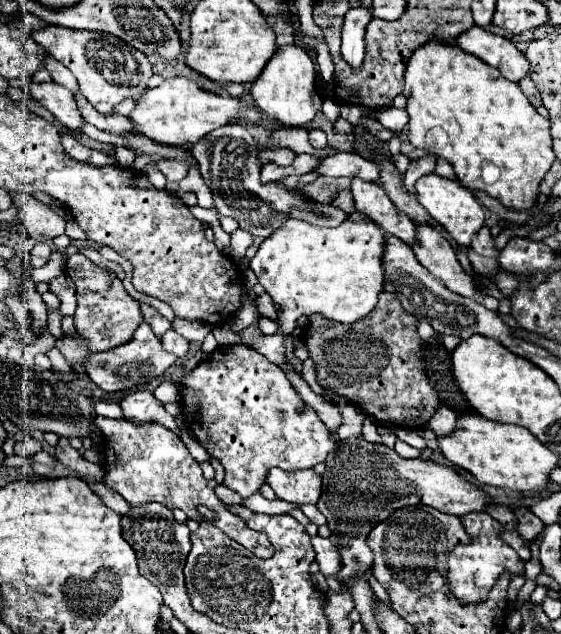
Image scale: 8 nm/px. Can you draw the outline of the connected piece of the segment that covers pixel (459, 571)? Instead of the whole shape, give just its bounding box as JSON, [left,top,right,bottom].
[446,512,524,606]

